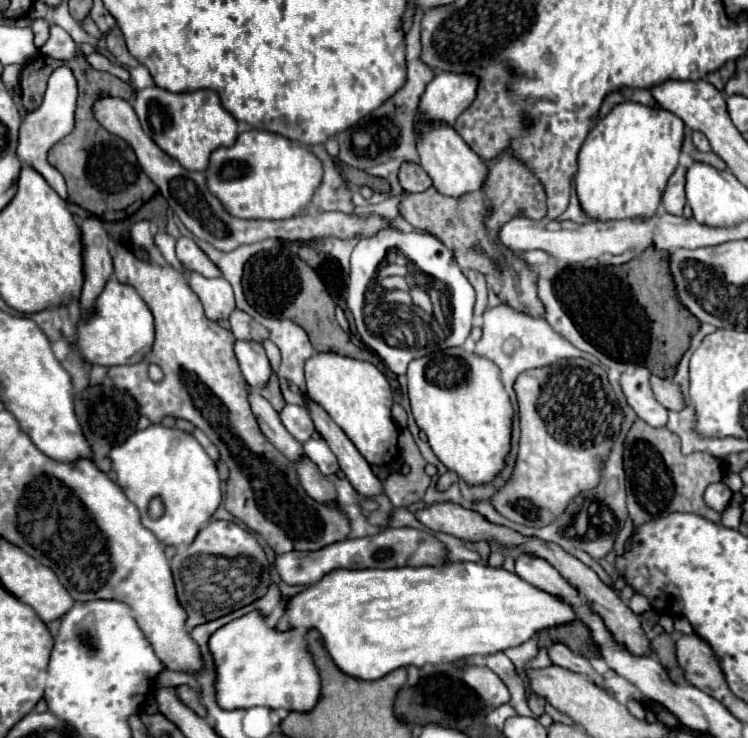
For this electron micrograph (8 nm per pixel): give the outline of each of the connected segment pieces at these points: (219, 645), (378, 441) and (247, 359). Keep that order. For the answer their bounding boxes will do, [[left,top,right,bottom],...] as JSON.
[[210,611,320,711],[306,353,398,465],[234,341,272,391]]

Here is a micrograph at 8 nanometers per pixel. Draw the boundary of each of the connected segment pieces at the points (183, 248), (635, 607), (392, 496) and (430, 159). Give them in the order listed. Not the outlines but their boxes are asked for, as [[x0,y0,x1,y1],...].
[[176,237,220,277],[630,593,652,615],[384,451,430,507],[416,125,488,199]]

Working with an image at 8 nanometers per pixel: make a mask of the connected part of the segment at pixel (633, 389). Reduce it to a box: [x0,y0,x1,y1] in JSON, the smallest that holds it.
[622,367,668,427]

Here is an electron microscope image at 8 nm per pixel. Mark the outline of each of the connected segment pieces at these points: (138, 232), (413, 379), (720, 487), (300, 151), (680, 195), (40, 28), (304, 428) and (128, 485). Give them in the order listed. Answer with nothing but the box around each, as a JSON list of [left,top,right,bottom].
[[130,221,154,249],[408,347,512,485],[704,483,732,513],[204,131,322,219],[664,165,686,215],[32,19,50,47],[280,405,316,441],[110,423,222,547]]

